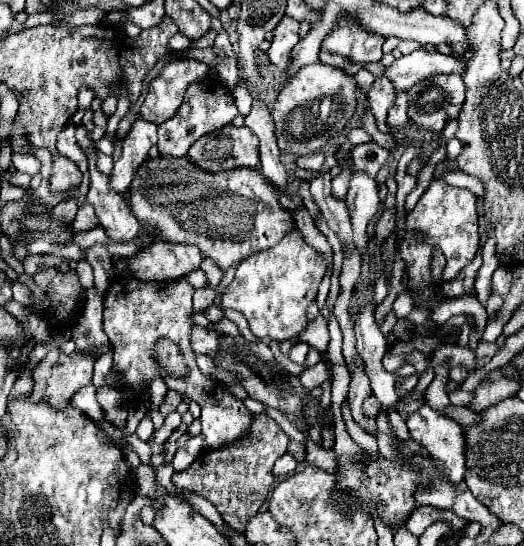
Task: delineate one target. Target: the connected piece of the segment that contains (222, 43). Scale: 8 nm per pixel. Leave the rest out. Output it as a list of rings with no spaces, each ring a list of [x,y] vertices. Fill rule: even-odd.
[[[212,19],[212,29],[217,32],[217,37],[213,44],[213,50],[223,52],[229,58],[236,58],[228,34],[223,29],[222,24],[218,19]]]

